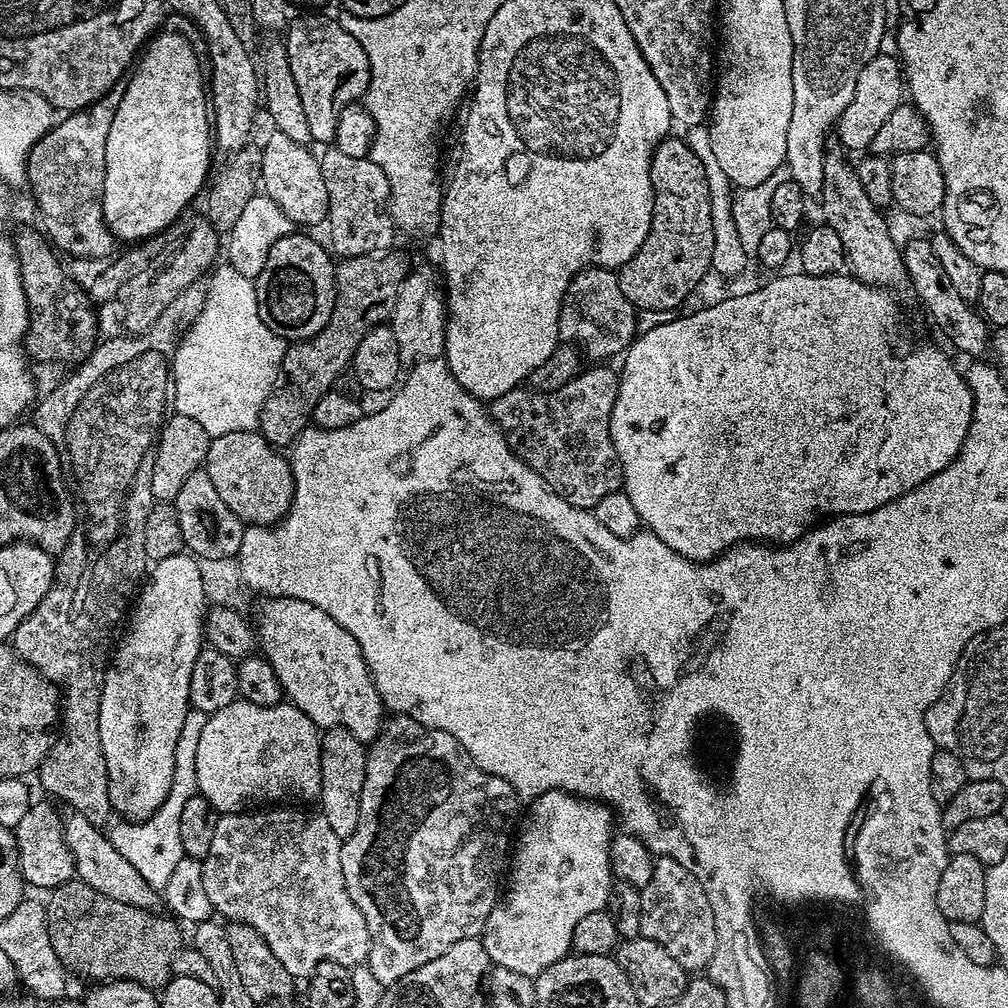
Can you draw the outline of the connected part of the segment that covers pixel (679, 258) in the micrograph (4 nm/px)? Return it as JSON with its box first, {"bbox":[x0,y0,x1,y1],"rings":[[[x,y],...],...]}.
{"bbox":[618,135,714,313],"rings":[[[669,135],[654,150],[650,162],[652,221],[642,246],[618,269],[622,294],[641,313],[676,308],[710,272],[714,231],[710,216],[710,190],[706,170],[687,139]]]}

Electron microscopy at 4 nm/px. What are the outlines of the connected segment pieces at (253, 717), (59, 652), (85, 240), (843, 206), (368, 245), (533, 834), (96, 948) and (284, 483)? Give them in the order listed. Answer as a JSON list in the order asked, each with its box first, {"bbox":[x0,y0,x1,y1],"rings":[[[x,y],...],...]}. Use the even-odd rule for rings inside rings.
[{"bbox":[194,699,322,814],"rings":[[[236,699],[230,702],[230,706],[222,706],[222,710],[211,713],[205,728],[202,730],[198,741],[198,755],[194,761],[194,770],[198,770],[198,786],[197,793],[206,798],[206,802],[210,802],[210,806],[215,808],[217,813],[227,814],[230,812],[243,812],[251,809],[253,806],[276,806],[281,802],[300,802],[296,800],[312,800],[319,801],[320,787],[322,786],[322,758],[320,757],[320,738],[321,733],[318,731],[316,724],[310,722],[310,718],[306,714],[302,714],[302,710],[298,710],[295,704],[291,702],[281,702],[274,706],[258,706],[249,700]]]},{"bbox":[14,551,113,826],"rings":[[[80,551],[77,557],[73,554],[59,555],[56,560],[56,578],[51,590],[42,598],[39,606],[33,610],[27,620],[16,625],[14,647],[17,653],[23,655],[29,664],[33,664],[40,673],[51,680],[62,693],[62,723],[50,753],[50,762],[45,762],[38,769],[40,784],[49,792],[49,797],[57,796],[69,808],[82,814],[92,824],[104,826],[109,823],[108,816],[113,815],[110,794],[108,793],[108,771],[106,758],[102,754],[102,734],[98,734],[98,718],[102,706],[102,668],[99,668],[101,653],[97,645],[90,645],[85,640],[87,631],[77,631],[68,625],[69,610],[73,592],[76,590],[81,569],[84,569],[84,552]]]},{"bbox":[27,79,127,258],"rings":[[[127,79],[114,82],[114,86],[102,98],[98,98],[88,108],[67,113],[64,121],[53,123],[52,128],[35,144],[28,155],[27,187],[32,187],[40,220],[44,223],[42,232],[53,249],[61,253],[69,252],[69,257],[93,258],[97,253],[113,251],[114,237],[104,221],[102,202],[104,201],[104,179],[106,178],[106,134],[110,134],[110,122],[114,122],[114,110],[126,94]]]},{"bbox":[819,146,908,290],"rings":[[[840,146],[829,147],[824,153],[824,177],[819,195],[820,208],[824,211],[823,223],[838,230],[838,238],[842,238],[844,262],[847,271],[864,284],[873,288],[896,290],[899,284],[908,284],[908,275],[904,265],[901,245],[896,245],[888,224],[884,221],[885,213],[870,202],[866,190],[862,190],[862,182],[858,182],[856,165],[847,160],[845,149]]]},{"bbox":[318,146,398,258],"rings":[[[335,146],[321,151],[318,159],[322,170],[322,178],[326,182],[326,194],[328,195],[326,229],[328,228],[328,236],[332,239],[332,244],[330,243],[331,251],[340,258],[387,253],[391,249],[388,247],[391,246],[392,239],[398,236],[398,229],[390,211],[386,174],[371,158],[350,158],[347,154],[342,154],[342,150],[338,150]]]},{"bbox":[482,788,614,978],"rings":[[[551,788],[548,792],[543,792],[529,804],[532,805],[529,808],[527,805],[526,815],[523,817],[524,825],[522,820],[514,840],[506,891],[502,899],[490,910],[490,918],[486,918],[482,939],[486,954],[493,965],[506,970],[518,970],[518,974],[535,978],[542,970],[554,966],[554,962],[572,952],[574,926],[578,926],[580,919],[586,918],[586,914],[606,909],[607,898],[614,881],[610,858],[614,813],[607,804],[599,800],[586,800],[560,788]]]},{"bbox":[45,878,182,988],"rings":[[[78,878],[53,889],[49,896],[45,908],[50,944],[69,973],[88,978],[92,980],[90,982],[130,980],[151,988],[163,987],[171,979],[174,970],[171,968],[172,962],[182,942],[180,930],[175,923],[177,921],[171,915],[115,901],[93,887],[86,886]]]},{"bbox":[203,431,294,526],"rings":[[[221,431],[220,435],[211,437],[203,471],[210,474],[218,498],[222,498],[245,525],[275,526],[283,520],[292,504],[294,478],[289,457],[269,444],[259,431]]]}]

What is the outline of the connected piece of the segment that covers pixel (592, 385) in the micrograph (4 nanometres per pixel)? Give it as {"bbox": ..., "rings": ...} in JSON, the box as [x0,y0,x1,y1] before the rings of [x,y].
{"bbox":[490,367,624,510],"rings":[[[588,367],[581,370],[573,380],[566,382],[566,386],[558,386],[558,390],[538,392],[527,386],[510,390],[497,400],[491,401],[490,415],[503,432],[508,447],[521,460],[527,462],[552,491],[557,492],[566,502],[570,502],[570,506],[590,510],[595,504],[602,502],[606,494],[621,491],[624,475],[610,434],[610,418],[614,402],[618,398],[620,378],[615,367]]]}

